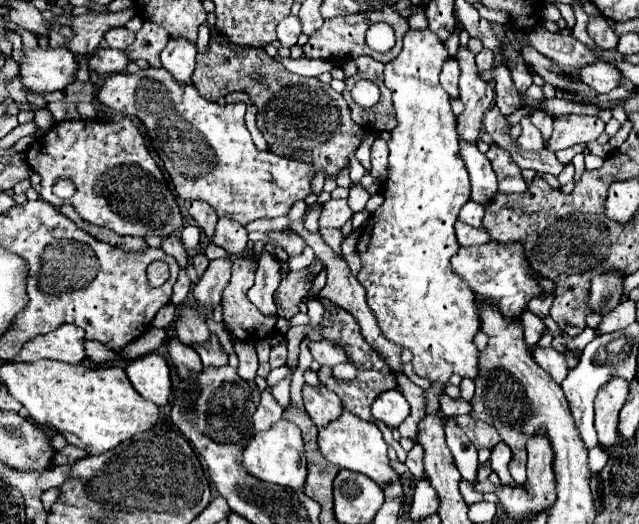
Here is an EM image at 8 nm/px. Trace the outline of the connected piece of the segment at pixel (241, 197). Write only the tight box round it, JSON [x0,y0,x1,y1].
[96,68,314,224]

